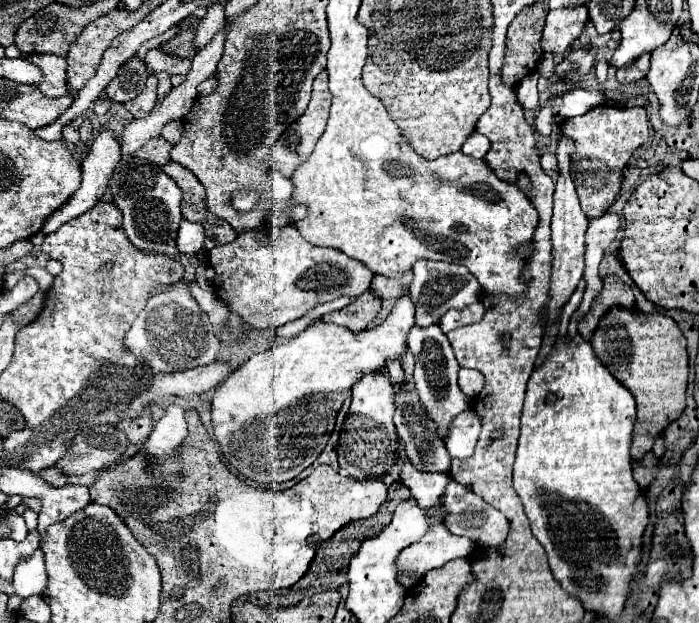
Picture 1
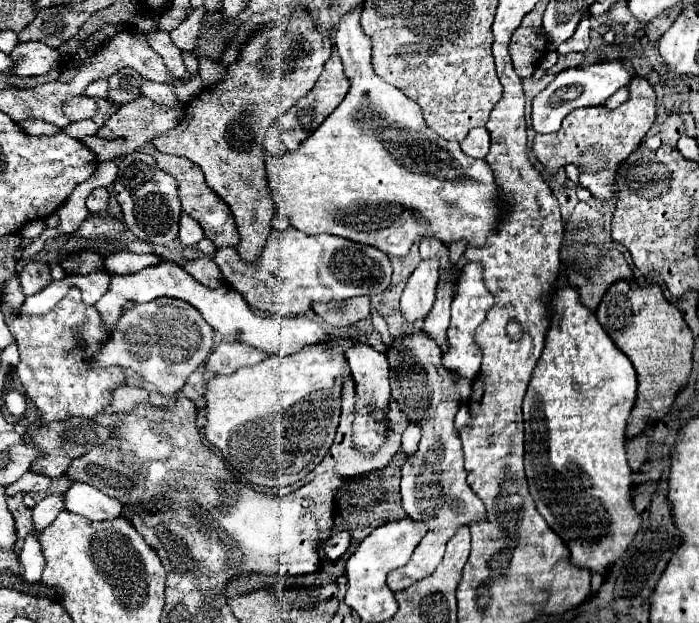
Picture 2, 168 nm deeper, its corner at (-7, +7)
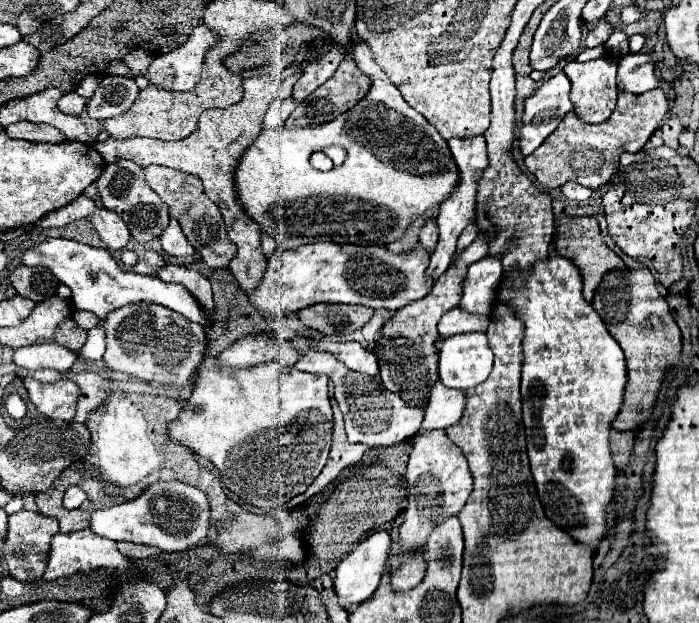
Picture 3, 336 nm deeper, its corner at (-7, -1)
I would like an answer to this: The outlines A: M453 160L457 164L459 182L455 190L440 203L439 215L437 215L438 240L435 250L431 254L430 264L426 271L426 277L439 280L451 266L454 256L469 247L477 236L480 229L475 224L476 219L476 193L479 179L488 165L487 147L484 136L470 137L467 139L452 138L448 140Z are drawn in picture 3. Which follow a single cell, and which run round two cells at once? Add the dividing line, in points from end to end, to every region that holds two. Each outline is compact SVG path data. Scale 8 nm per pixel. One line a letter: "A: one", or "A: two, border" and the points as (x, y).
A: two, border (474, 222), (458, 237), (456, 253)

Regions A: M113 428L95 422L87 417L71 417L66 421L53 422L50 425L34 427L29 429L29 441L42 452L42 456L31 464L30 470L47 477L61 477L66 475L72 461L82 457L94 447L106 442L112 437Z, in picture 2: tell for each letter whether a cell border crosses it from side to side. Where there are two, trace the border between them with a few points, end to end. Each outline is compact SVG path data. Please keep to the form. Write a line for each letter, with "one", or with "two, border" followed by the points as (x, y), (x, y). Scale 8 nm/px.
A: one

